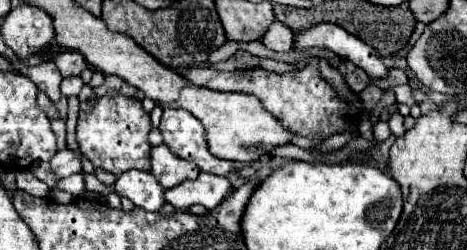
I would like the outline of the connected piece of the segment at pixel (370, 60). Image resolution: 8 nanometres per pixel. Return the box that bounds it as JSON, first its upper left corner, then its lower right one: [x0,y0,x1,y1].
[293,23,389,77]

